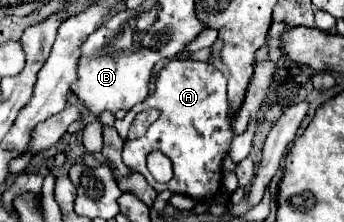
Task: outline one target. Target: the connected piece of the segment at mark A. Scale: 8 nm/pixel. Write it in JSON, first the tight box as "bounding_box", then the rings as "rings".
{"bounding_box":[122,58,236,202],"rings":[[[172,58],[158,72],[154,86],[156,90],[128,114],[156,108],[160,116],[154,124],[150,124],[142,138],[124,142],[122,160],[134,172],[140,172],[156,192],[162,192],[164,184],[158,184],[146,170],[148,152],[160,150],[174,164],[174,178],[166,184],[166,188],[174,194],[184,194],[198,202],[208,202],[222,188],[222,160],[230,152],[230,142],[236,138],[226,96],[226,78],[208,62]]]}

